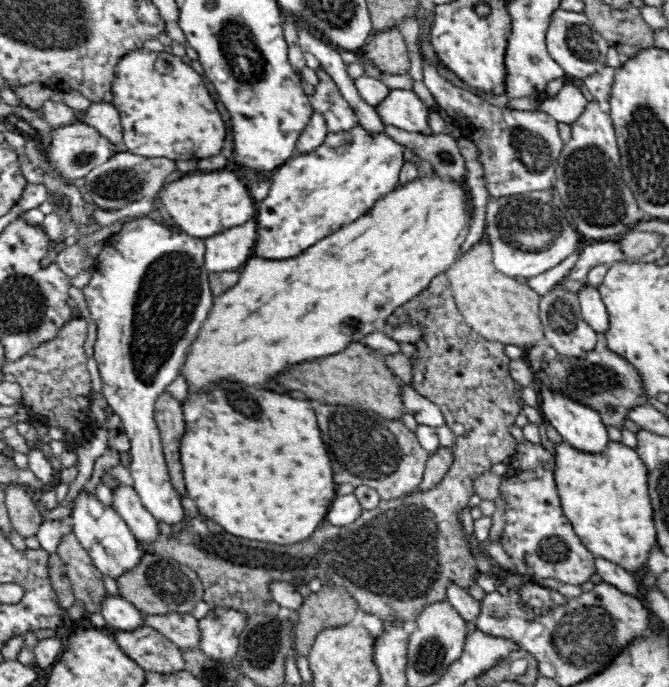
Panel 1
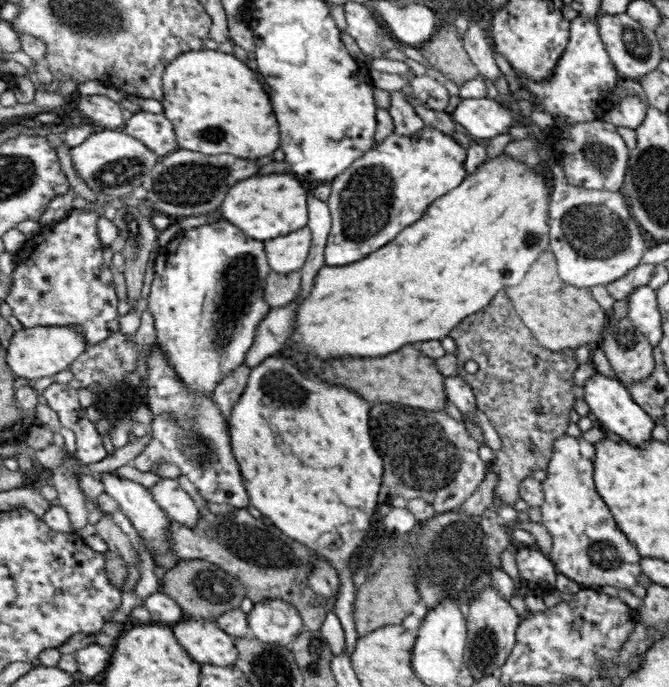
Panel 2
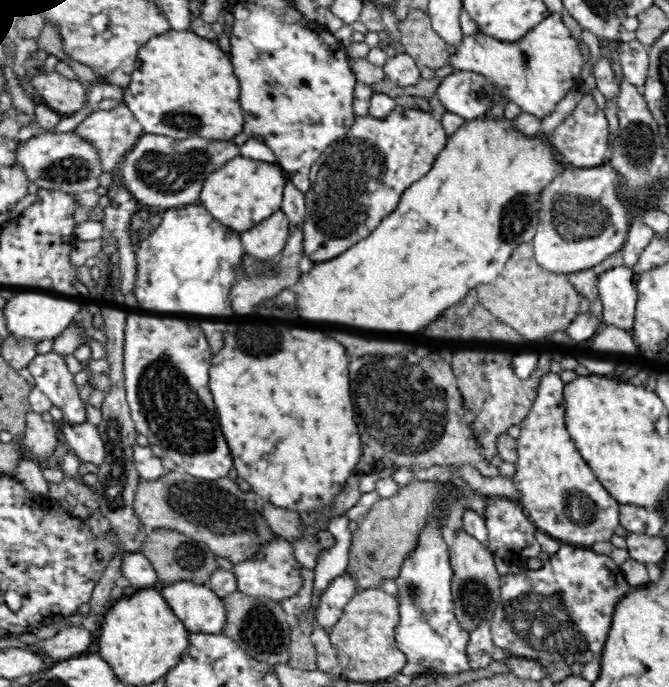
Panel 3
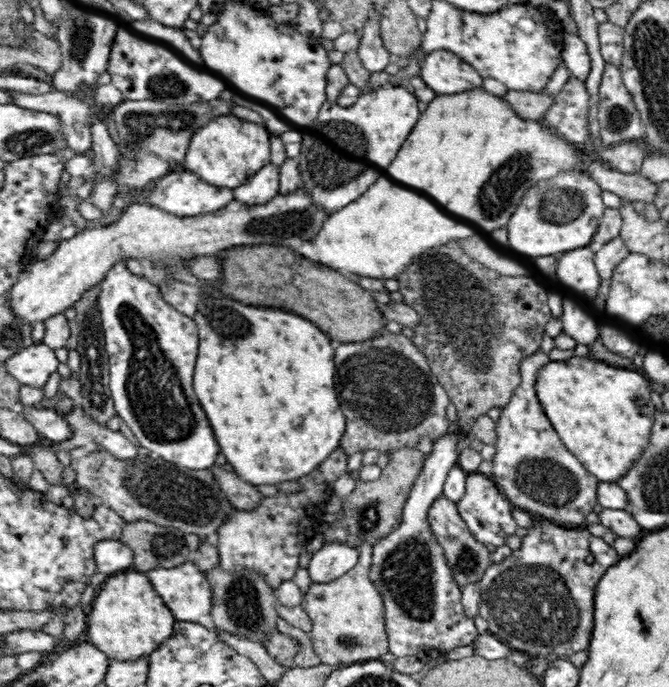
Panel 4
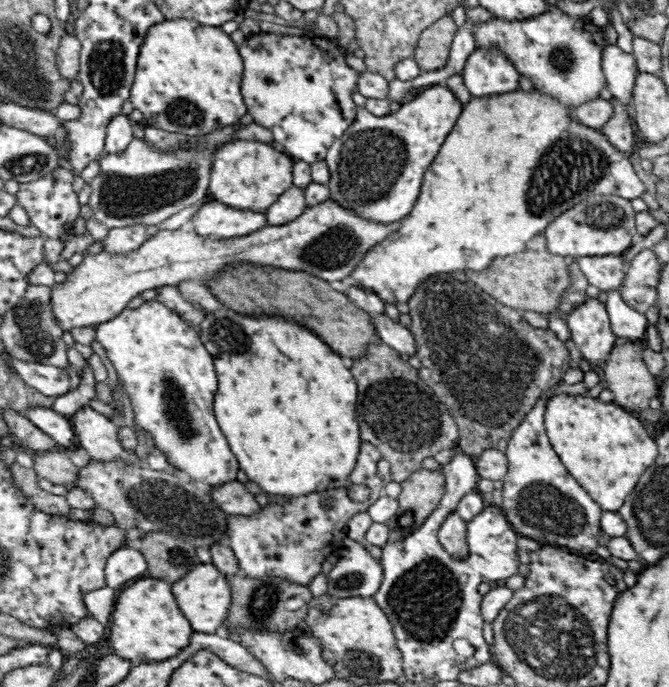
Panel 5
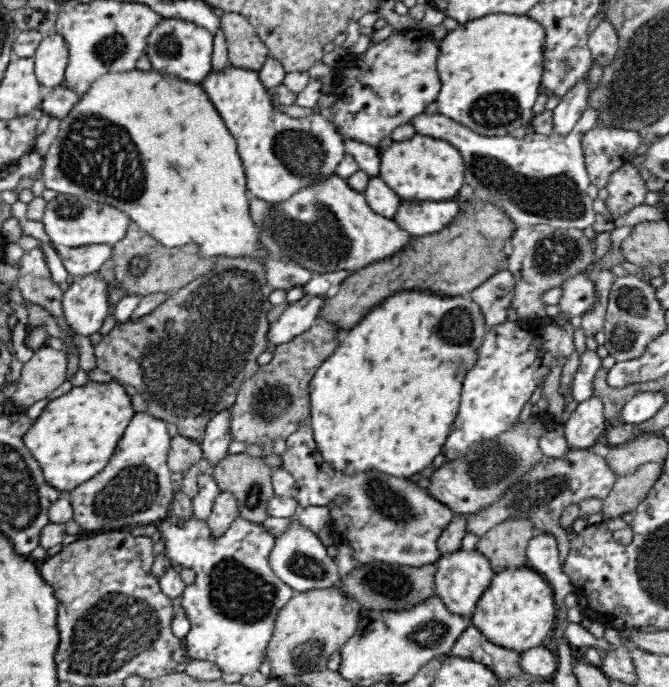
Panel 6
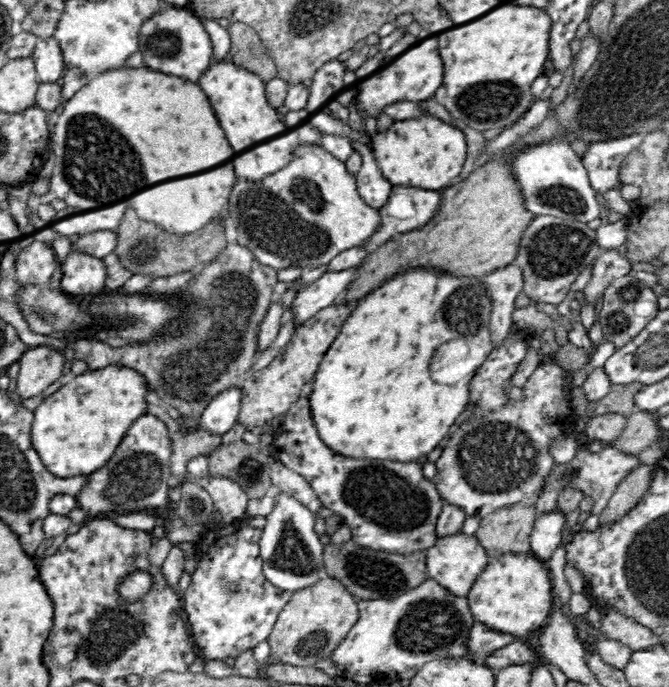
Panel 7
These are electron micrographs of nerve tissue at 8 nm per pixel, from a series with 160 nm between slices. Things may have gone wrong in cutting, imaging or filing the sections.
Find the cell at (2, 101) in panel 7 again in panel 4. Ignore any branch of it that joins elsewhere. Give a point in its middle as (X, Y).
(618, 120)

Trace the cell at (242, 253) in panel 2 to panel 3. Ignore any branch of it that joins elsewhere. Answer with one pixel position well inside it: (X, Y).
(185, 269)

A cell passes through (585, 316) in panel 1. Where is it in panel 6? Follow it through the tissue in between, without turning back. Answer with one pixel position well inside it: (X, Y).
(87, 260)

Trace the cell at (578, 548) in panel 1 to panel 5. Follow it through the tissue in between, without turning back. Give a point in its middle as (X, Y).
(540, 499)

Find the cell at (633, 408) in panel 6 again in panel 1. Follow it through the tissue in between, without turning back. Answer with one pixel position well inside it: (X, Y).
(112, 546)

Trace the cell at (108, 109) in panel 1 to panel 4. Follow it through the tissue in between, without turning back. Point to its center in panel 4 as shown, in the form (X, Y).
(76, 114)

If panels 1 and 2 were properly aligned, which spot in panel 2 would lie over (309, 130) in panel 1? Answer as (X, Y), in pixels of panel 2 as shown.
(370, 136)

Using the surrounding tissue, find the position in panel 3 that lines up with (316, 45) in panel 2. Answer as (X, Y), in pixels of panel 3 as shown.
(288, 27)

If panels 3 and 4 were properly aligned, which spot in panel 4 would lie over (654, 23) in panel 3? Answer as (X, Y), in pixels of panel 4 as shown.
(628, 8)

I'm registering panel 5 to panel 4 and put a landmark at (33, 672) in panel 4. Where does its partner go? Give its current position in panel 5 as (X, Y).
(48, 686)

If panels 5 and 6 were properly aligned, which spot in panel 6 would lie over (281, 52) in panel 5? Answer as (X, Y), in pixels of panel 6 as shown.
(396, 48)

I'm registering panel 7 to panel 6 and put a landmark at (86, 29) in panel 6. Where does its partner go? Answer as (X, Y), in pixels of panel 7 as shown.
(88, 34)

